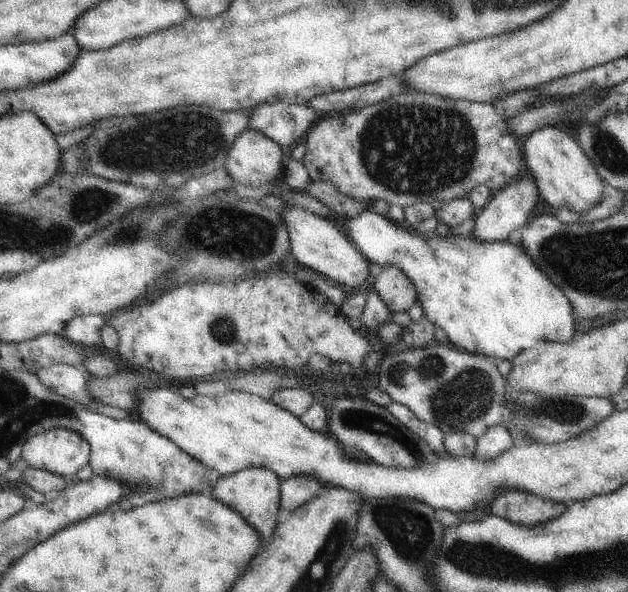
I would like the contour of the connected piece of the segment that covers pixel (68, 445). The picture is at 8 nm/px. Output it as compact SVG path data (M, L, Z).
M62 428L36 434L23 445L21 464L58 474L74 481L76 473L89 464L91 447L76 432Z

